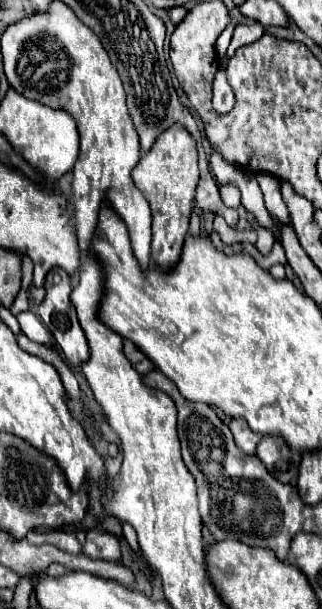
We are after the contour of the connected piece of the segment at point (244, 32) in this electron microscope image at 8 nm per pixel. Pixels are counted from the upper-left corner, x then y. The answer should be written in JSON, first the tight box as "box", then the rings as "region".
{"box":[224,24,264,60],"region":[[[244,24],[244,26],[236,26],[236,28],[234,28],[232,42],[230,42],[230,48],[228,48],[228,54],[226,54],[224,60],[230,60],[230,58],[234,56],[234,52],[236,52],[240,46],[256,42],[262,34],[264,34],[264,30],[262,30],[260,24]]]}

